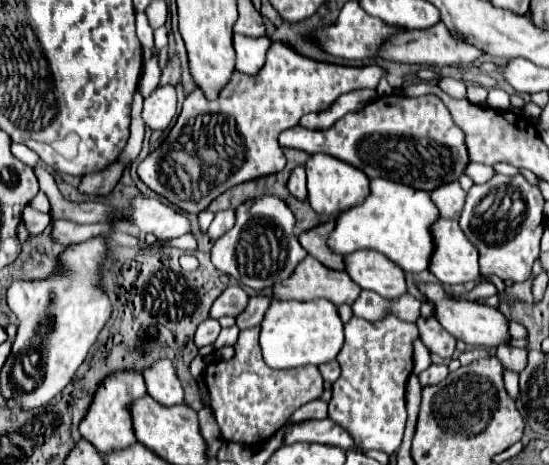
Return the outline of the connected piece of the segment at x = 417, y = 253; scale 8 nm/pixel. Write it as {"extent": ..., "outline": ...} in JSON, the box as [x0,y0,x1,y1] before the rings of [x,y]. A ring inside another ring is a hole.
{"extent":[327,179,439,273],"outline":[[[371,179],[369,199],[337,217],[337,227],[329,235],[327,245],[341,255],[359,249],[375,249],[403,267],[405,273],[421,273],[431,263],[435,249],[431,227],[439,217],[439,209],[431,203],[427,191],[415,191],[413,187],[391,183],[389,179]]]}

